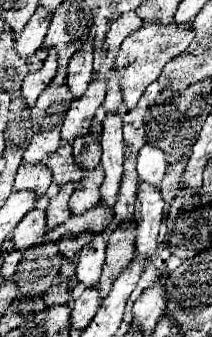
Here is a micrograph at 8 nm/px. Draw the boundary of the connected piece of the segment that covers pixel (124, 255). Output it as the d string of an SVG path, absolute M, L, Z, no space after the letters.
M126 220L120 226L114 226L116 230L112 230L108 246L106 246L106 262L102 268L102 276L98 282L98 292L100 292L100 302L108 296L114 280L118 278L118 272L122 272L122 268L126 268L126 264L130 264L130 260L134 258L134 226L132 220Z

